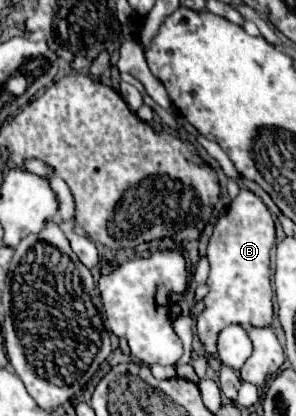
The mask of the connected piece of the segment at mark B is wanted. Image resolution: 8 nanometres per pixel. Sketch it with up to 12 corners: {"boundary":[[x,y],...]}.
{"boundary":[[242,188],[208,244],[196,318],[216,356],[228,324],[272,324],[274,220]]}

